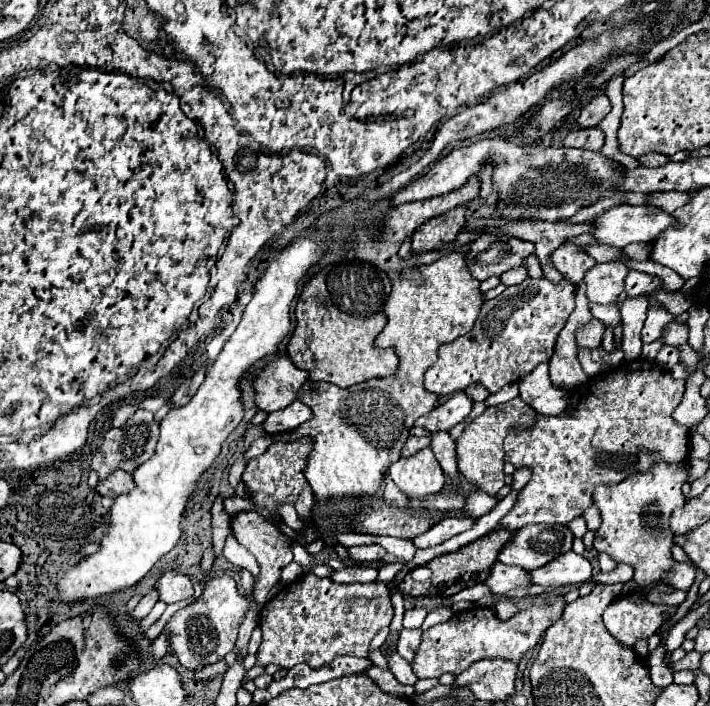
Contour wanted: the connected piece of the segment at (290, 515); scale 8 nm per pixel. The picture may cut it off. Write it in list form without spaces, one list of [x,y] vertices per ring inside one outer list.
[[[282,504],[280,508],[278,508],[278,512],[282,514],[282,520],[284,520],[284,524],[288,524],[292,530],[302,530],[304,528],[304,522],[302,520],[298,520],[298,514],[296,514],[296,510],[294,510],[294,506],[290,506],[290,504]]]

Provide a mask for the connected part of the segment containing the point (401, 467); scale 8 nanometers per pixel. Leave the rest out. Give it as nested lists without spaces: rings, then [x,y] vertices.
[[[422,448],[410,458],[396,460],[388,468],[388,474],[408,498],[430,496],[446,484],[446,476],[430,448]]]

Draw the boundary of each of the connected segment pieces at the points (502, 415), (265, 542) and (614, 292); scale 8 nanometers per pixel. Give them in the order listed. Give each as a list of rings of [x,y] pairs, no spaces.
[[[520,398],[508,400],[504,404],[498,406],[490,406],[486,408],[484,414],[476,416],[474,420],[470,420],[464,426],[464,432],[460,434],[460,438],[456,440],[456,456],[458,456],[458,470],[472,480],[480,490],[488,492],[490,496],[494,496],[502,486],[504,486],[504,460],[502,460],[502,442],[506,438],[506,434],[510,432],[510,428],[516,428],[518,424],[522,426],[530,426],[534,422],[536,412],[524,404]]]
[[[238,512],[238,514],[234,514],[232,520],[230,520],[230,526],[232,526],[232,534],[236,536],[236,540],[258,560],[260,576],[258,576],[258,580],[256,580],[252,598],[254,598],[258,604],[264,604],[264,602],[268,600],[268,592],[272,590],[272,586],[280,580],[282,568],[292,562],[290,544],[284,542],[286,536],[278,530],[278,526],[276,526],[274,522],[262,518],[262,516],[256,514],[256,512]]]
[[[622,262],[596,264],[584,276],[588,300],[598,304],[614,304],[618,300],[618,294],[624,290],[626,274],[628,268]]]

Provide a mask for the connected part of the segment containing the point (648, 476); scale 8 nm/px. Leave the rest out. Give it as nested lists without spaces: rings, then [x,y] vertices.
[[[654,458],[654,464],[646,472],[632,474],[614,486],[598,486],[592,492],[592,502],[602,516],[602,524],[594,532],[594,548],[598,552],[610,554],[616,562],[632,564],[634,582],[638,586],[660,582],[660,574],[664,574],[674,564],[670,556],[674,534],[666,528],[666,524],[670,512],[686,502],[680,490],[686,480],[686,462],[666,464],[662,458]]]

